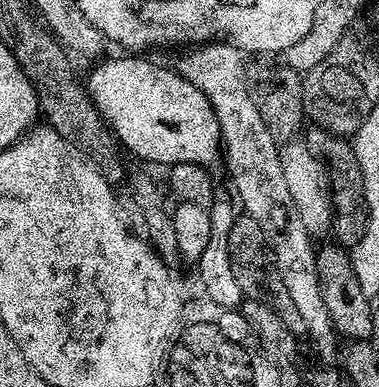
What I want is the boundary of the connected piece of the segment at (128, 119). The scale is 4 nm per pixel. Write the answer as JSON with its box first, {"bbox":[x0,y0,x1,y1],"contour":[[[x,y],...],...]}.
{"bbox":[85,55,221,167],"contour":[[[119,55],[116,61],[107,61],[103,59],[98,62],[99,65],[91,74],[85,77],[85,88],[88,97],[91,98],[92,104],[95,105],[95,110],[99,112],[99,116],[107,122],[112,133],[115,134],[118,144],[123,145],[135,157],[140,157],[143,161],[156,161],[159,165],[170,167],[177,163],[197,163],[198,165],[206,165],[208,167],[214,166],[213,163],[217,162],[221,157],[221,142],[219,139],[219,124],[217,123],[217,115],[215,114],[214,107],[209,103],[207,96],[201,91],[197,91],[197,87],[193,87],[193,83],[189,83],[184,79],[174,68],[166,69],[163,65],[154,65],[151,61],[146,61],[146,56],[143,55]]]}

